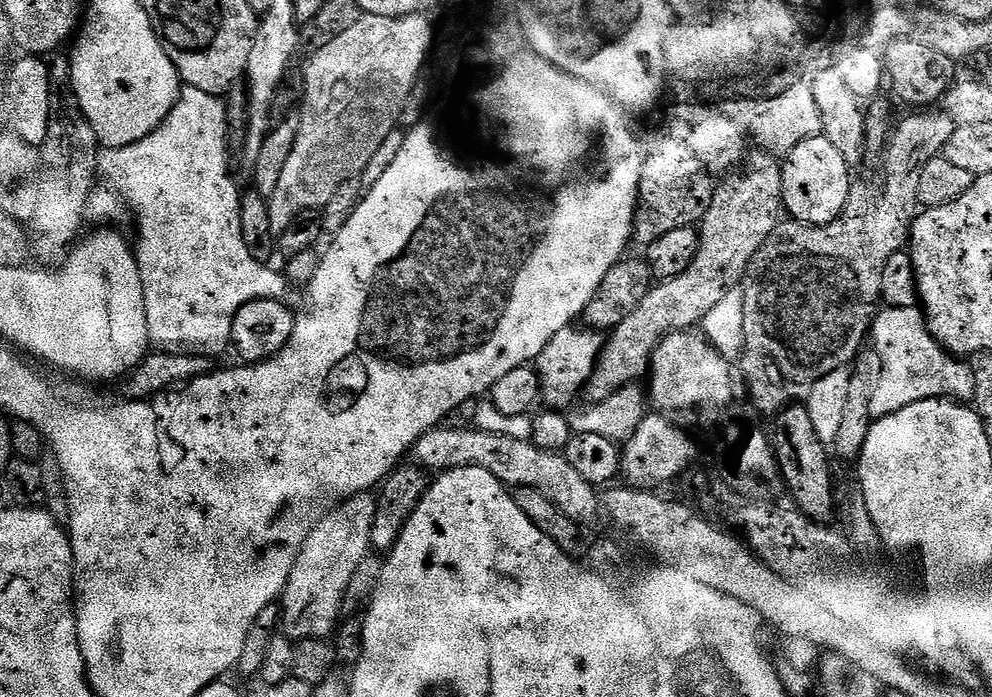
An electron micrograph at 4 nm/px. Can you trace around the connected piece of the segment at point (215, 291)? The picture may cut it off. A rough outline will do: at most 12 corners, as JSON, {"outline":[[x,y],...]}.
{"outline":[[221,97],[98,172],[136,215],[153,349],[217,358],[288,277],[242,238]]}

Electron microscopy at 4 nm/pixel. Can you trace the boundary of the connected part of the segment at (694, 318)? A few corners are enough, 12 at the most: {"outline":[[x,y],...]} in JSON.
{"outline":[[763,150],[716,184],[694,262],[607,337],[591,403],[647,377],[666,336],[703,325],[781,223]]}

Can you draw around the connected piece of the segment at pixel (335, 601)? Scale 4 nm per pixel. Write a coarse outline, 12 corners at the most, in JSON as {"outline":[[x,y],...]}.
{"outline":[[376,496],[319,520],[290,570],[289,640],[328,640],[372,548]]}

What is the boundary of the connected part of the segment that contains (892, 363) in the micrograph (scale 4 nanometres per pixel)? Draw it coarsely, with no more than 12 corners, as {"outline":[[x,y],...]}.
{"outline":[[881,307],[873,418],[975,397],[973,365],[919,307]]}

